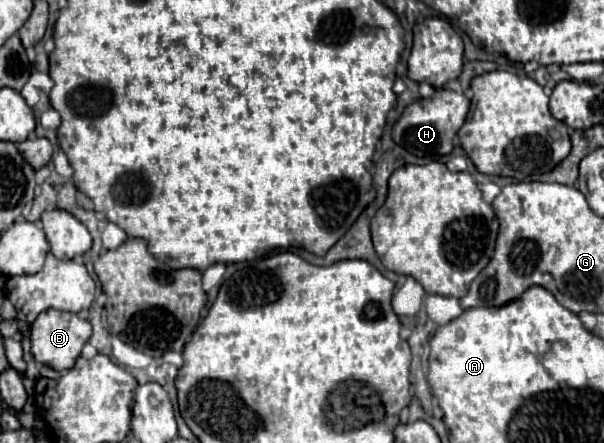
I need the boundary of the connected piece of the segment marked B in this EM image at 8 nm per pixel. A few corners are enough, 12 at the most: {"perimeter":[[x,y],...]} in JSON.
{"perimeter":[[45,310],[31,324],[31,352],[71,370],[91,336],[89,320]]}

